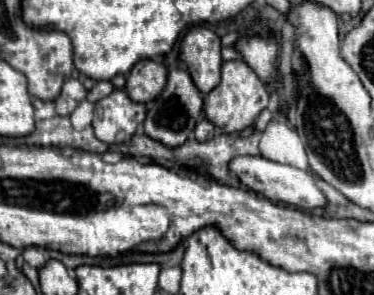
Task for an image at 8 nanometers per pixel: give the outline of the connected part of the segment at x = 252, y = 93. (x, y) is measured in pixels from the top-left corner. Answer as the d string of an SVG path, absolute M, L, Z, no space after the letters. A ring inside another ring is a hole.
M237 58L231 62L223 62L221 82L203 98L203 112L205 112L205 118L217 130L221 130L225 134L233 134L233 132L241 132L241 130L249 128L255 122L255 118L259 116L259 112L267 106L267 102L269 102L269 92L263 86L263 82L247 66L245 60Z

